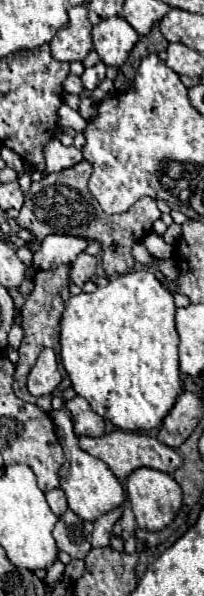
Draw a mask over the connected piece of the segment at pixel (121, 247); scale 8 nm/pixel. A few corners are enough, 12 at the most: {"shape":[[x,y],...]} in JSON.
{"shape":[[89,163],[33,181],[19,227],[37,241],[87,235],[108,278],[161,219],[155,199],[107,215],[89,199]]}

